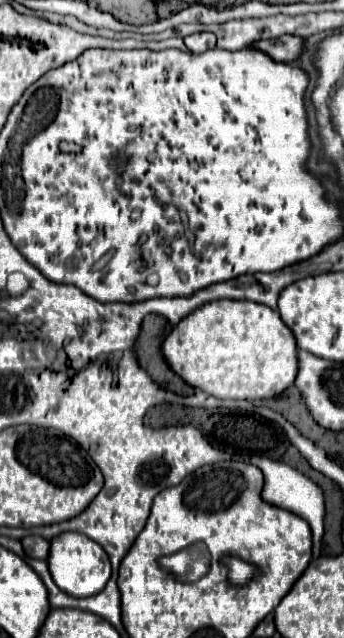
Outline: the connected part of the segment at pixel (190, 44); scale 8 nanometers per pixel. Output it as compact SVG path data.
M199 32L199 34L191 34L191 36L185 36L185 46L199 54L203 50L209 50L215 46L215 34L213 32Z

